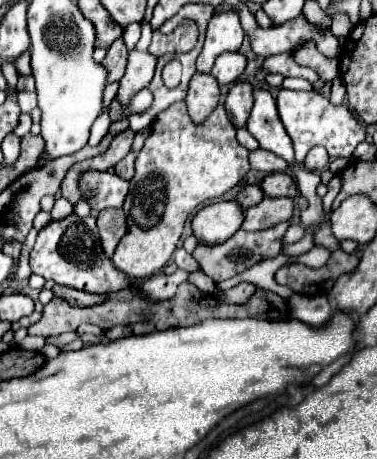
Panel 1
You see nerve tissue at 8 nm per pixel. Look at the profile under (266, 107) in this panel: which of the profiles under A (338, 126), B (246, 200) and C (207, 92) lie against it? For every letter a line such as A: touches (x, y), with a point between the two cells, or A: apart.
A: touches (284, 128)
B: apart
C: apart

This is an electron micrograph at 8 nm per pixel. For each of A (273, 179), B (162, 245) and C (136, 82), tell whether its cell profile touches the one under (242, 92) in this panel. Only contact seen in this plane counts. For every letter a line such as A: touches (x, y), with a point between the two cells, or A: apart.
A: apart
B: touches (229, 118)
C: apart

